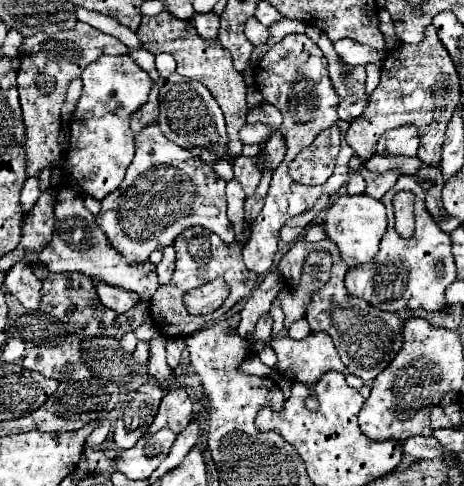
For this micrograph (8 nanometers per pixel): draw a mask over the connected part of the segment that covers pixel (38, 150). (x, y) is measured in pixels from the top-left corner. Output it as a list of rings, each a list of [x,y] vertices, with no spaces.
[[[78,22],[72,30],[52,34],[34,34],[24,38],[20,46],[20,70],[18,70],[18,92],[20,106],[26,124],[26,172],[28,176],[36,176],[40,170],[50,166],[54,160],[62,156],[58,134],[60,134],[60,108],[66,98],[68,84],[82,74],[82,70],[98,60],[104,54],[128,54],[130,50],[116,38]]]

